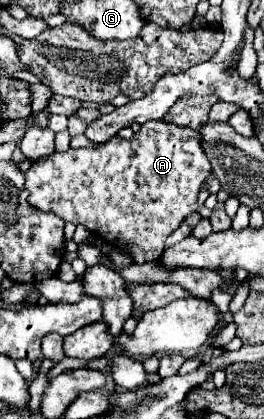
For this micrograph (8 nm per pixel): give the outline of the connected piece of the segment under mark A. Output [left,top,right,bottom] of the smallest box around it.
[25,119,211,265]

